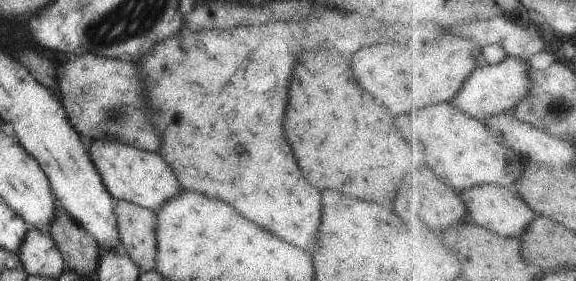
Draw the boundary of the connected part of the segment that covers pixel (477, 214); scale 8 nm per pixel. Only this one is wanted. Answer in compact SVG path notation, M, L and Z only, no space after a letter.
M491 184L485 185L485 187L475 187L475 189L471 187L463 195L465 195L465 201L469 203L473 221L477 221L479 225L510 238L524 239L529 225L535 221L535 217L538 215L537 211L525 201L524 197L521 197L521 194L513 186Z

